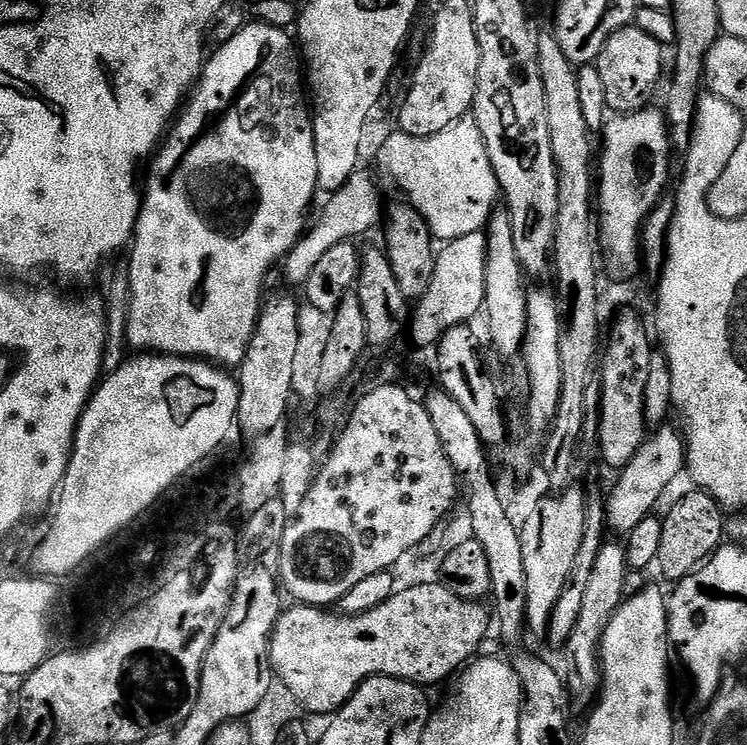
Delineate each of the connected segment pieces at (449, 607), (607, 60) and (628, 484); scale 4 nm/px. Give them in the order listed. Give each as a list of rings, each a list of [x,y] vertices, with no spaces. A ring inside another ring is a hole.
[[[443,582],[431,584],[430,586],[414,586],[410,590],[393,592],[391,598],[386,602],[382,602],[382,606],[374,606],[374,610],[369,612],[337,614],[335,611],[332,613],[332,610],[325,610],[320,606],[297,603],[295,606],[292,606],[296,608],[285,607],[281,611],[278,622],[272,631],[272,671],[282,683],[285,683],[290,688],[291,693],[294,694],[294,698],[300,703],[300,707],[305,713],[307,711],[313,712],[316,716],[325,715],[324,717],[339,712],[341,706],[358,690],[358,686],[362,686],[362,682],[366,682],[372,676],[389,676],[399,680],[408,680],[412,684],[421,686],[440,684],[447,676],[453,675],[452,677],[455,677],[481,651],[481,649],[479,650],[480,643],[483,642],[484,635],[488,632],[488,616],[490,620],[489,609],[487,612],[483,608],[484,606],[480,602],[469,602],[458,598],[458,594],[454,594]]]
[[[637,26],[619,28],[606,42],[600,56],[594,62],[602,87],[606,90],[606,102],[613,113],[637,112],[645,107],[660,80],[664,68],[665,49]]]
[[[661,426],[645,439],[644,445],[630,458],[626,467],[619,469],[616,485],[606,496],[608,509],[607,527],[616,532],[629,534],[644,518],[653,513],[662,490],[686,468],[686,445],[679,427]]]

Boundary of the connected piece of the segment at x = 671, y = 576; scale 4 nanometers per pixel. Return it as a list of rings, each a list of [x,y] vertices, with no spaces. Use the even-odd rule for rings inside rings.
[[[695,490],[682,498],[673,508],[667,509],[663,517],[662,540],[659,543],[655,563],[660,572],[671,582],[679,582],[696,571],[717,548],[725,543],[726,520],[725,509],[708,492]]]

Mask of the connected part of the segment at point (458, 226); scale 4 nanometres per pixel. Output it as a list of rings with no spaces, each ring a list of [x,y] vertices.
[[[471,114],[450,122],[444,130],[430,134],[429,137],[414,137],[413,134],[393,130],[385,138],[376,160],[380,163],[381,170],[408,195],[405,196],[407,203],[422,214],[433,237],[440,242],[464,238],[466,234],[484,232],[502,196],[500,183],[490,162],[490,154],[486,150],[486,142],[478,130],[478,122]]]

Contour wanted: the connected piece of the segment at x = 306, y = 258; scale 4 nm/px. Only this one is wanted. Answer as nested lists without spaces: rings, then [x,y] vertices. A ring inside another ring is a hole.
[[[357,170],[338,191],[331,193],[324,204],[324,213],[300,237],[300,241],[288,251],[288,255],[282,261],[284,276],[290,283],[303,286],[307,278],[313,273],[317,263],[321,261],[329,249],[338,245],[355,241],[356,236],[368,232],[376,223],[381,223],[382,208],[380,212],[380,188],[372,181],[372,176],[363,170]]]

